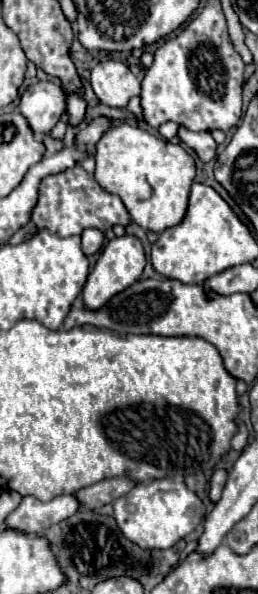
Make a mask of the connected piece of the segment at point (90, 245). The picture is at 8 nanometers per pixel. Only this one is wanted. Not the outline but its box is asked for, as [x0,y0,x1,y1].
[82,229,104,257]

